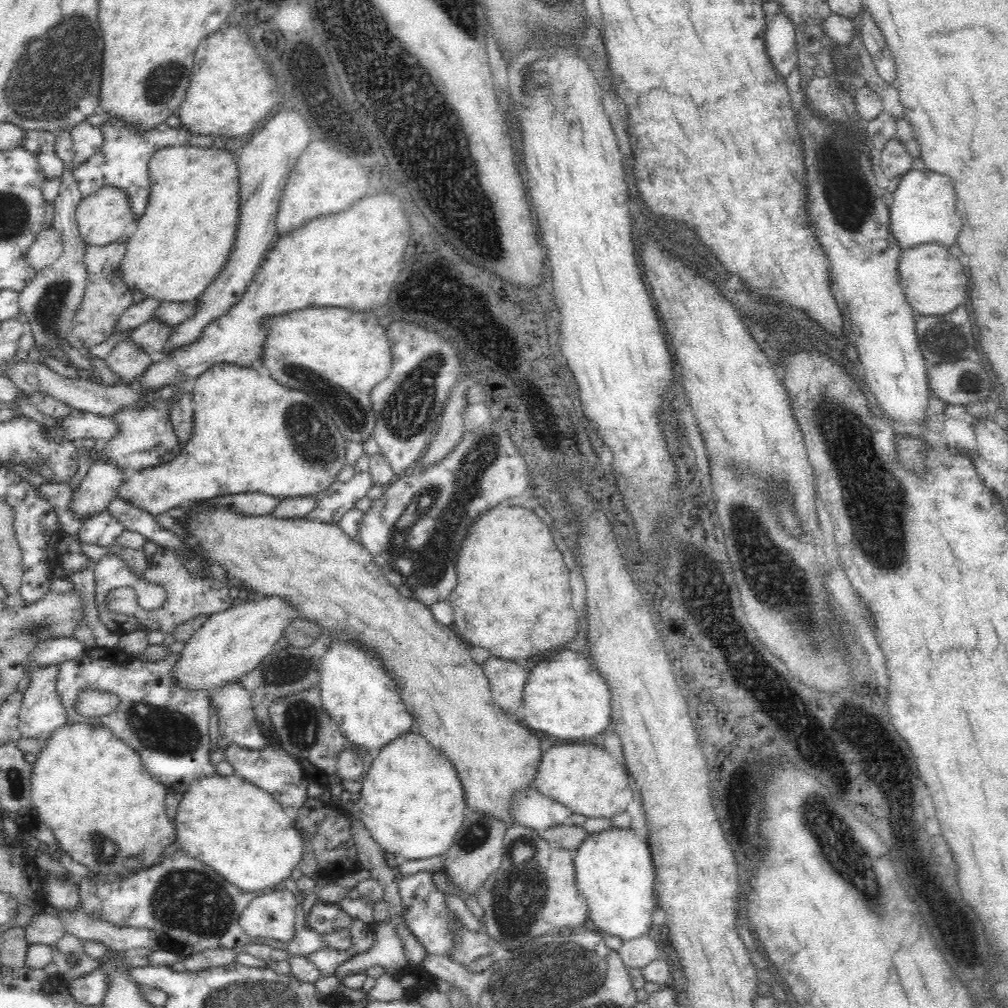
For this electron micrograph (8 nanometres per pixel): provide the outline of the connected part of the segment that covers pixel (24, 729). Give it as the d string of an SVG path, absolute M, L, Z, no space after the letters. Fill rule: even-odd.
M58 665L33 668L29 685L23 692L22 704L18 713L17 727L20 736L30 737L42 743L48 740L58 727L67 723L66 709L62 704L58 691L56 691L56 678L58 678Z

